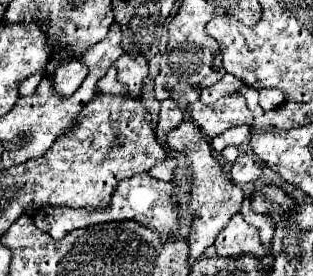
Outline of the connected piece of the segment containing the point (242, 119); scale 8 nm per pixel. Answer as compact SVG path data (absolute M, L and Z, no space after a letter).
M239 92L225 94L213 106L195 102L189 108L189 116L205 132L207 138L215 138L217 134L225 132L231 126L253 124L253 114L247 108L247 102L245 98L241 98Z

